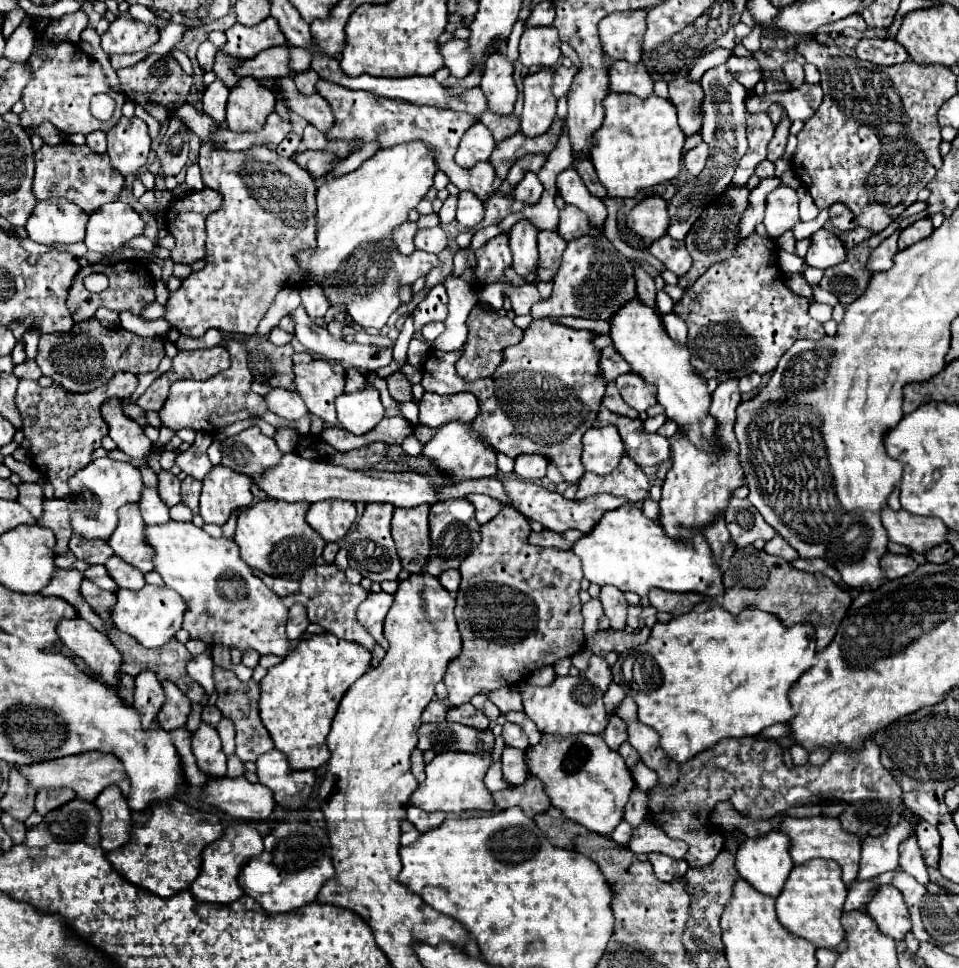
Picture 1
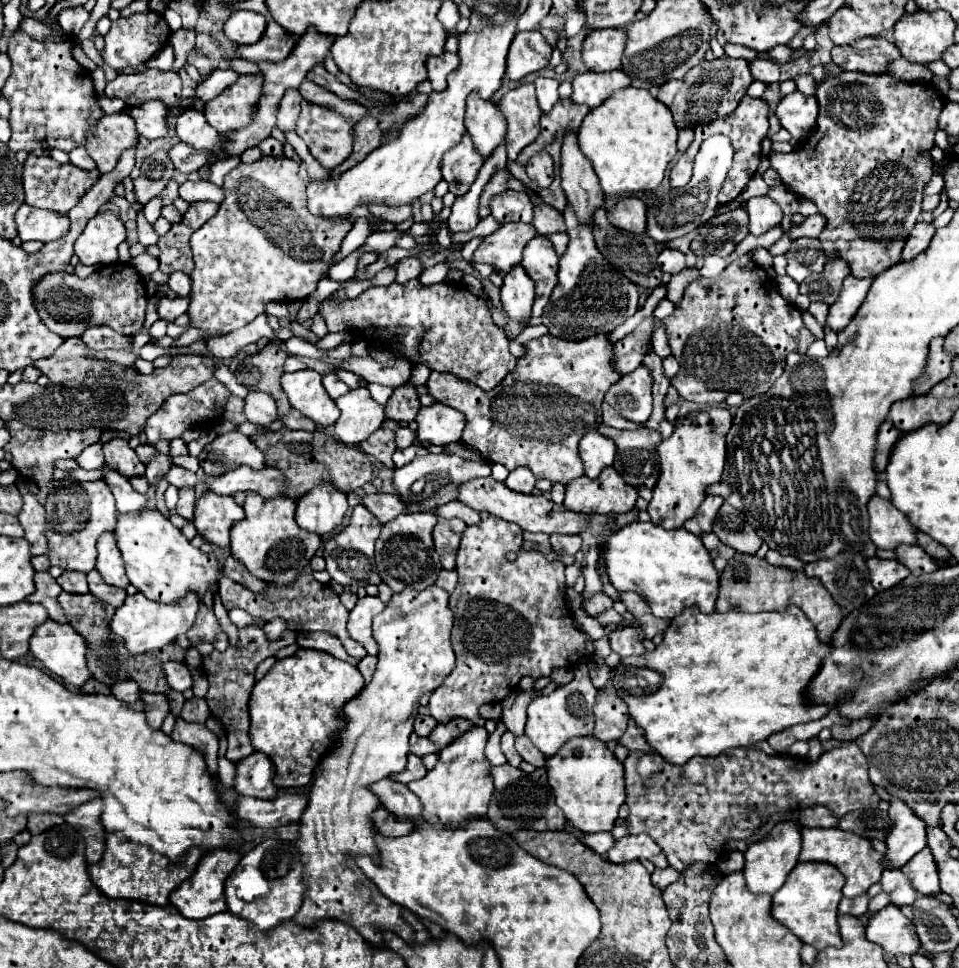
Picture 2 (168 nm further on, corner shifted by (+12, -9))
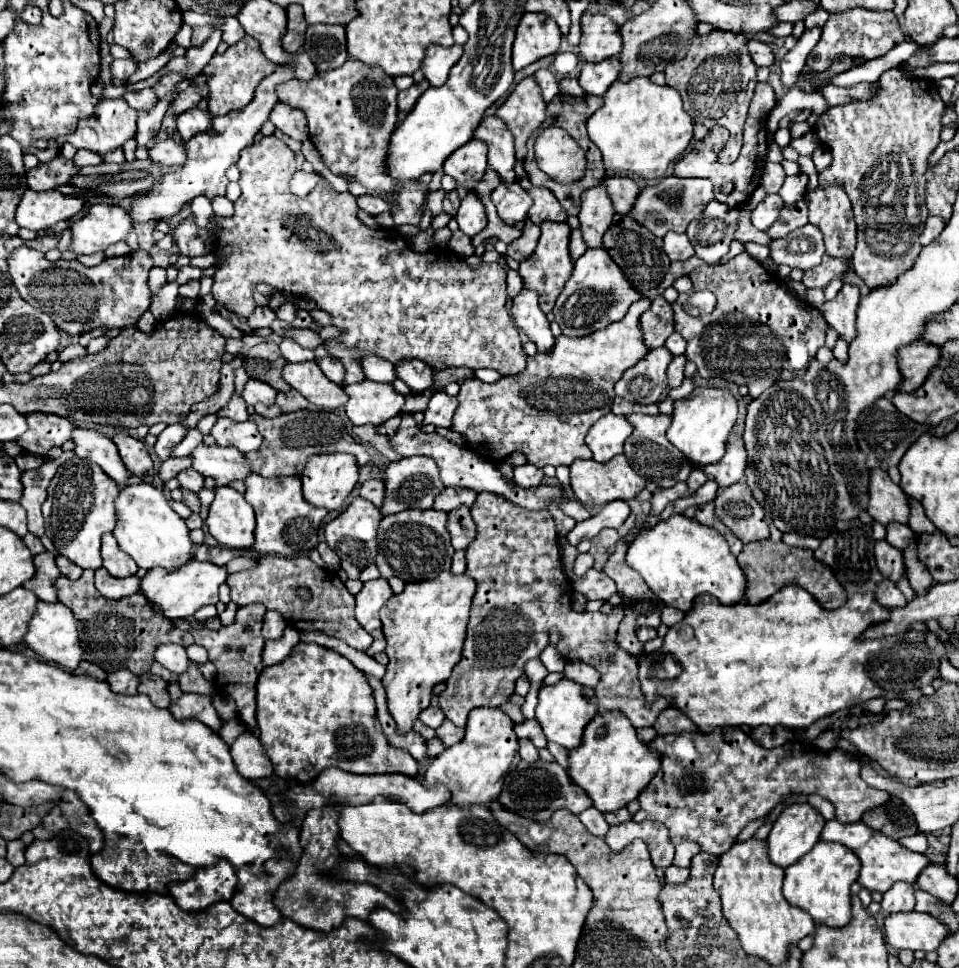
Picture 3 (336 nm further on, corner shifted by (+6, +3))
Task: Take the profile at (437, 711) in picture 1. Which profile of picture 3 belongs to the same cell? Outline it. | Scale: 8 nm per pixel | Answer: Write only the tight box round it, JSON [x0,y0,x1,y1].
[420,706,446,728]

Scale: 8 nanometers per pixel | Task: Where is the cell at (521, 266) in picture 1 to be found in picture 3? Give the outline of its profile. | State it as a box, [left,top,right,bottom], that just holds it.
[512,288,554,352]

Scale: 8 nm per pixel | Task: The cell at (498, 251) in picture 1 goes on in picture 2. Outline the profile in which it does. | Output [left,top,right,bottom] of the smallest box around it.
[472,224,536,272]

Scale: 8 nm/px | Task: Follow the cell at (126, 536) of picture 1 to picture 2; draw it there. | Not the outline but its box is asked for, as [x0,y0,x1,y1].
[96,532,130,588]

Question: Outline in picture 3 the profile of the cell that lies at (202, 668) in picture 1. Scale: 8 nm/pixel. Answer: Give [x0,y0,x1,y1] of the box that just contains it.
[154,644,190,674]

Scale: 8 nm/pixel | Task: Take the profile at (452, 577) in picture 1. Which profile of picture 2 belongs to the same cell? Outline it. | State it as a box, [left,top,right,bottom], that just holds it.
[436,570,456,592]

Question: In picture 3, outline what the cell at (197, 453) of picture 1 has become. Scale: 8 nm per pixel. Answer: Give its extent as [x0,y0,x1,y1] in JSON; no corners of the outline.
[158,458,192,482]

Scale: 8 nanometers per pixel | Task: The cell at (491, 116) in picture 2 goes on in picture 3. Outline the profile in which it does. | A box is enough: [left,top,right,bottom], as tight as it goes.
[474,116,516,184]

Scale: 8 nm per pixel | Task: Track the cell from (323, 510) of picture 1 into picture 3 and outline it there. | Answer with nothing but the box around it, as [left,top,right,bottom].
[302,454,358,512]

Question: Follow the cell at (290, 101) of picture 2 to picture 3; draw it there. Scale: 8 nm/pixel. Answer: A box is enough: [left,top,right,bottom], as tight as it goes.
[270,104,308,142]

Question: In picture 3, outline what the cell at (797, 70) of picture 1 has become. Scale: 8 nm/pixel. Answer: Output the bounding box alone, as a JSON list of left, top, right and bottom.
[748,40,774,66]

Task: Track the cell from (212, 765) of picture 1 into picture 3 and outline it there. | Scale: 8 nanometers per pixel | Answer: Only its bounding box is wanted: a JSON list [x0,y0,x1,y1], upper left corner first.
[170,694,222,732]

